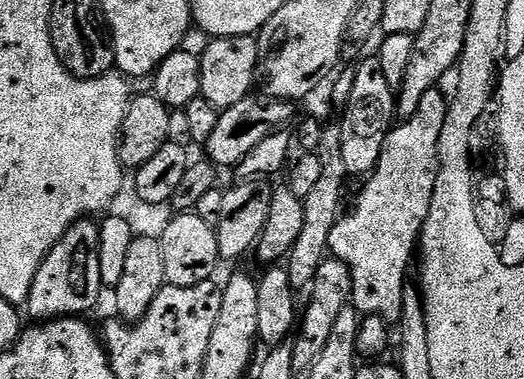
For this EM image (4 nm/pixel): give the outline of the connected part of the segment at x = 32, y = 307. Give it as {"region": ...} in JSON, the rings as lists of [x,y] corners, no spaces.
{"region":[[[82,219],[72,226],[53,246],[33,278],[32,288],[24,306],[33,321],[54,321],[59,317],[86,315],[104,292],[100,280],[99,223],[93,219]]]}

